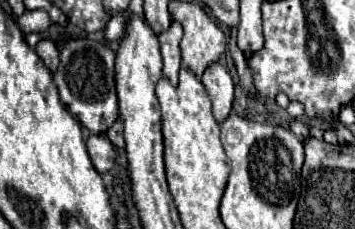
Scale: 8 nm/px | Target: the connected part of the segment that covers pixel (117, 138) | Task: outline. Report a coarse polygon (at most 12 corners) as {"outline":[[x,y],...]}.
{"outline":[[120,118],[106,136],[118,150],[124,150],[124,122]]}

